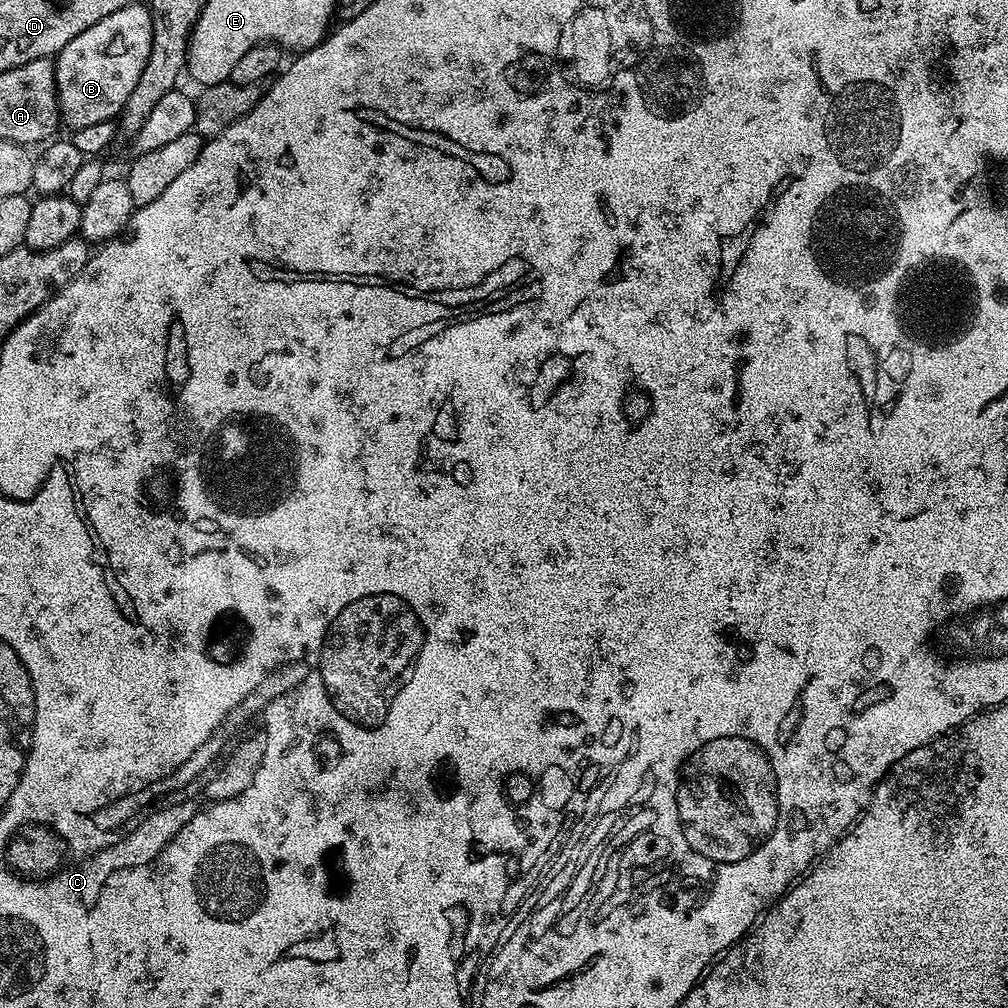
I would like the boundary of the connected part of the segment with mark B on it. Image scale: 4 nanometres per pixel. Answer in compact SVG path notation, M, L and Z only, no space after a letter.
M140 2L114 10L114 14L106 14L102 22L94 22L90 30L82 30L54 60L63 127L75 130L98 122L115 121L126 106L126 98L134 94L134 86L138 86L138 78L142 78L151 49L152 13Z

